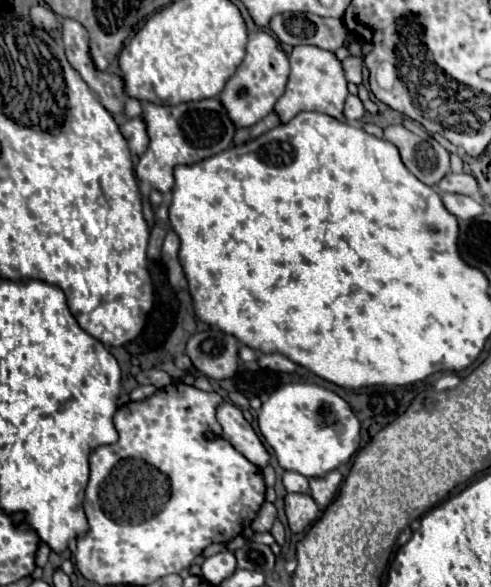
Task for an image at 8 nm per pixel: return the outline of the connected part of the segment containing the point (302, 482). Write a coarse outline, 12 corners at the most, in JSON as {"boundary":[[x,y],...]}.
{"boundary":[[284,472],[288,492],[308,494],[308,478],[298,472]]}

